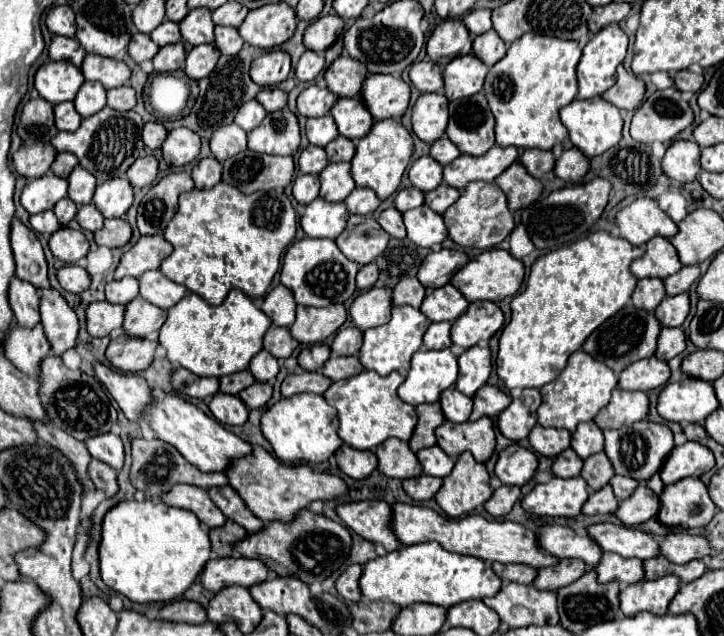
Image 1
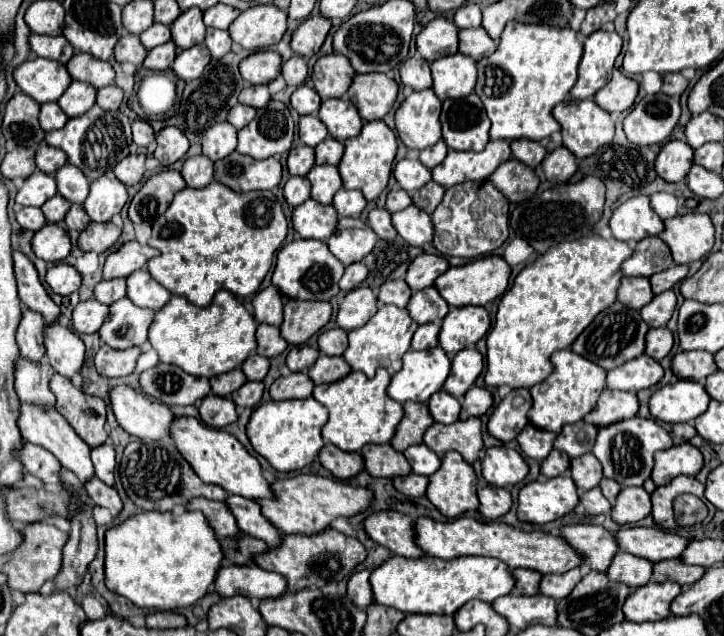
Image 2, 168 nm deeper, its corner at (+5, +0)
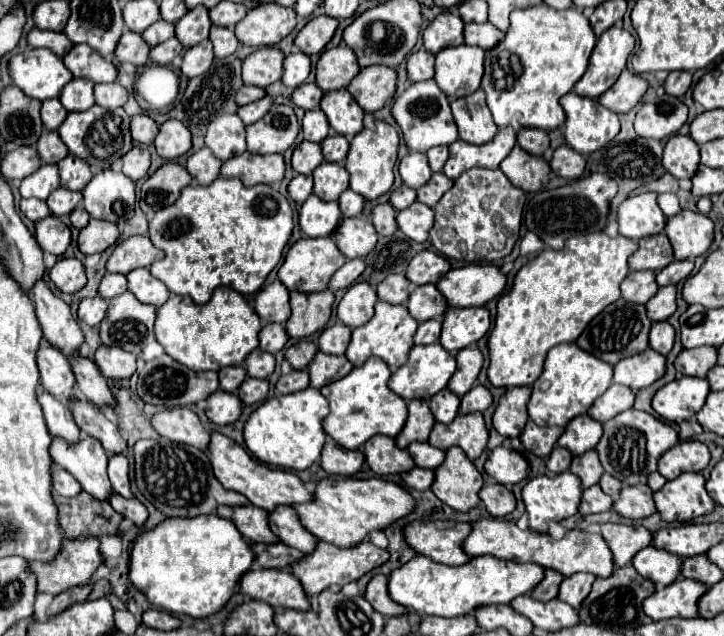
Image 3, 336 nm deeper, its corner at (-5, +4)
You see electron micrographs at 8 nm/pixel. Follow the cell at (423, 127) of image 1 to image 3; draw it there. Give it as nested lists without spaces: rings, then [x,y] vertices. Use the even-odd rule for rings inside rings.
[[[424,80],[424,82],[410,84],[392,102],[392,116],[402,130],[406,146],[412,152],[426,152],[432,146],[440,146],[440,144],[450,146],[452,142],[458,140],[458,128],[454,124],[452,112],[450,112],[450,102],[434,80]]]

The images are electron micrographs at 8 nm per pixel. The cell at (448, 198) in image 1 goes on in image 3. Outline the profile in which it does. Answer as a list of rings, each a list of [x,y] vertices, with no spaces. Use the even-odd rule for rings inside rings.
[[[442,172],[432,174],[432,178],[424,186],[420,186],[416,190],[416,194],[418,194],[416,200],[426,204],[426,206],[430,206],[430,208],[434,208],[436,202],[442,198],[442,194],[448,192],[450,188],[452,188],[452,180],[450,178],[446,178]]]

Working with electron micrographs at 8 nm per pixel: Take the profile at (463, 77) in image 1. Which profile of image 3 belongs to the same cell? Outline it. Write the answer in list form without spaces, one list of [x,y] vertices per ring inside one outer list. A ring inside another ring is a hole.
[[[452,46],[436,54],[434,80],[440,90],[452,98],[468,96],[480,88],[484,74],[484,50],[478,46]]]

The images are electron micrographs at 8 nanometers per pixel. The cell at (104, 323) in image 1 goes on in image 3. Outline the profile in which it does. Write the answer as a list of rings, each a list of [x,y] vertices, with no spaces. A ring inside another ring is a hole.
[[[102,296],[84,298],[78,308],[78,318],[82,322],[86,322],[88,326],[98,326],[102,322],[102,318],[106,316],[106,308],[108,308],[108,302]]]

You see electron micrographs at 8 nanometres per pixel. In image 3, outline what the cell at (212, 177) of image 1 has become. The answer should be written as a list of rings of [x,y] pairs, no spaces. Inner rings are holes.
[[[202,148],[188,158],[186,168],[198,184],[206,186],[206,184],[212,184],[220,176],[220,166],[222,162],[210,152],[210,148]]]

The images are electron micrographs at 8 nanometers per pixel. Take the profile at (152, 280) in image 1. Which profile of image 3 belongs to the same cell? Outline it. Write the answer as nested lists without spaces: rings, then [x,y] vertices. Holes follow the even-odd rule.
[[[136,268],[128,276],[128,290],[142,302],[152,306],[162,306],[170,298],[170,290],[166,284],[156,280],[148,268]]]

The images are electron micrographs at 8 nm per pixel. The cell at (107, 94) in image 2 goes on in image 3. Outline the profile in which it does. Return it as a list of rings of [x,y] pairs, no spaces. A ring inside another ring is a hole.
[[[110,82],[110,84],[96,84],[94,86],[94,98],[96,104],[102,108],[118,108],[124,106],[124,102],[128,100],[128,92],[126,88],[122,88],[118,82]]]

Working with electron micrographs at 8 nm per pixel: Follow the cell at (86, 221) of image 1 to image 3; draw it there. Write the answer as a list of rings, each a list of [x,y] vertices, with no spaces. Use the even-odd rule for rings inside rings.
[[[78,206],[78,208],[74,208],[74,212],[70,214],[70,222],[72,222],[72,226],[74,228],[84,228],[86,224],[88,224],[88,220],[90,220],[90,214],[82,208],[82,206]]]

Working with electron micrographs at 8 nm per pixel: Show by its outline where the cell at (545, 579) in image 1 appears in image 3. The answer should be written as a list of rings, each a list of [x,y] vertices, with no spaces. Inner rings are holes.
[[[574,574],[570,578],[564,578],[558,598],[564,600],[566,604],[574,606],[574,608],[580,608],[582,600],[586,600],[586,596],[590,594],[590,588],[592,588],[594,580],[596,578],[590,576],[590,574]]]

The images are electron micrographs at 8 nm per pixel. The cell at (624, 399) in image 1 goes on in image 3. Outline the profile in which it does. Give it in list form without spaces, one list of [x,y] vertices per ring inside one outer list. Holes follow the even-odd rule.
[[[612,384],[588,410],[590,418],[598,420],[598,422],[606,422],[610,418],[614,418],[616,414],[632,408],[634,404],[634,392],[626,386],[618,386]]]

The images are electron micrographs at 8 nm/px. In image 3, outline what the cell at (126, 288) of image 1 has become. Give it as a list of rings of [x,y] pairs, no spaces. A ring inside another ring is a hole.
[[[104,274],[100,286],[98,286],[98,294],[106,300],[120,296],[126,292],[126,276],[118,276],[118,274]]]

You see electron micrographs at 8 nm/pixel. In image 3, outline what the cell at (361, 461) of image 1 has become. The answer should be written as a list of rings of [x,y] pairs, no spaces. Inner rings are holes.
[[[326,440],[320,466],[324,468],[326,474],[334,476],[352,476],[362,468],[364,454],[360,450],[344,450],[336,442]]]

